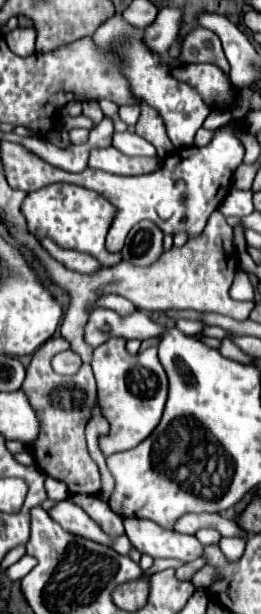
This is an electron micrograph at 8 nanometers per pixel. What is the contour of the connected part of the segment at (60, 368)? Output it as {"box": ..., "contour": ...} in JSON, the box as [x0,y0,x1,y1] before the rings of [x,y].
{"box":[52,349,80,375],"contour":[[[72,349],[57,354],[52,360],[52,369],[58,375],[76,375],[80,369],[80,355]]]}

